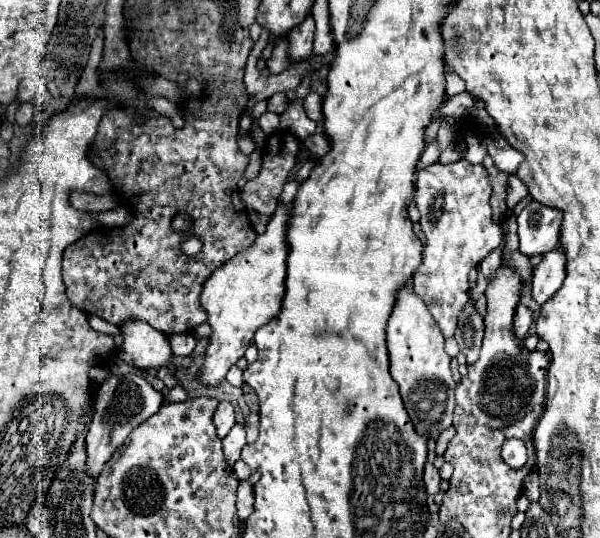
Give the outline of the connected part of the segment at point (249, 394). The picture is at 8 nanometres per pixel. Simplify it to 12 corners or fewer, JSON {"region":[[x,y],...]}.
{"region":[[248,383],[242,385],[244,401],[250,411],[260,413],[256,391]]}

